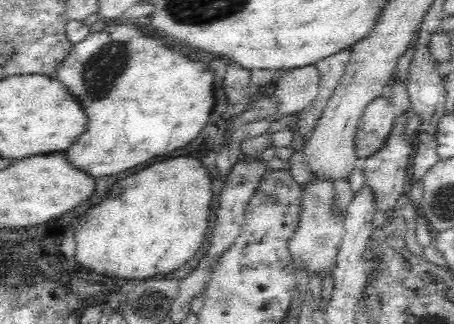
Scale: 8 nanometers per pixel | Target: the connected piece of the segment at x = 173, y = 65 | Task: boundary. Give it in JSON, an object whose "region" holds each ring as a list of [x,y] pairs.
{"region":[[[133,24],[109,25],[73,45],[65,60],[55,66],[51,77],[59,80],[67,92],[77,98],[87,118],[85,132],[65,150],[69,166],[93,178],[111,176],[147,162],[153,156],[173,152],[199,136],[214,106],[213,74],[205,66],[185,60],[179,52],[171,52],[163,44],[165,42],[157,37],[146,37]]]}

